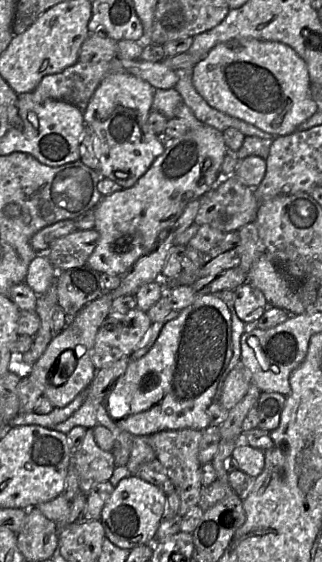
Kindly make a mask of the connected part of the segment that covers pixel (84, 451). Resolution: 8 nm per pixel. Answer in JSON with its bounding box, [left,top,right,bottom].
[73,428,116,494]

